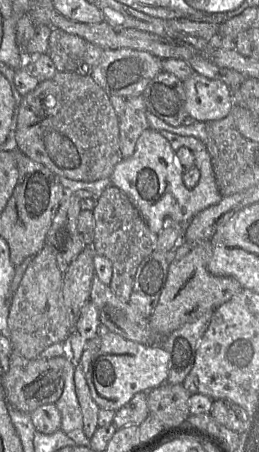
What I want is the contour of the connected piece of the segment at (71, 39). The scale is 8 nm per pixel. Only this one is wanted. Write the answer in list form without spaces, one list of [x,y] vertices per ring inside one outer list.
[[[53,28],[49,37],[48,55],[58,72],[75,72],[84,63],[86,41],[74,34]]]

